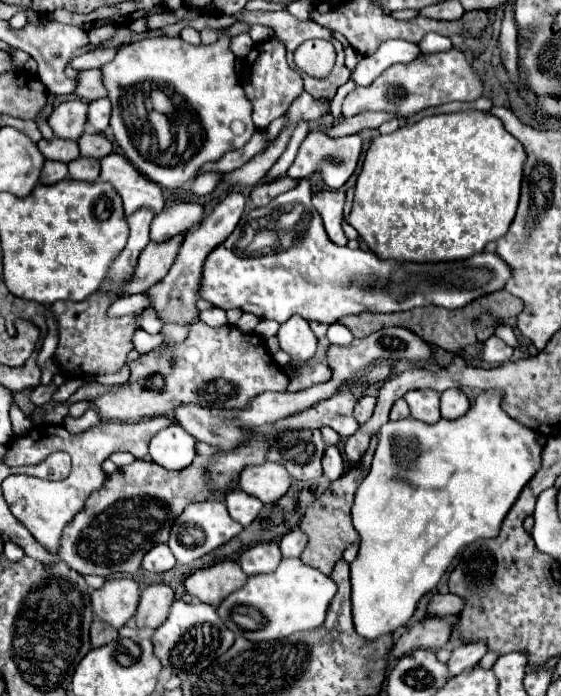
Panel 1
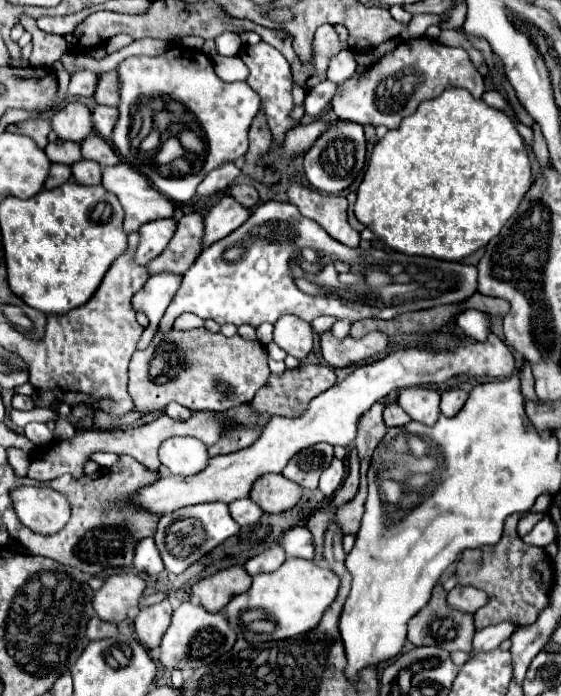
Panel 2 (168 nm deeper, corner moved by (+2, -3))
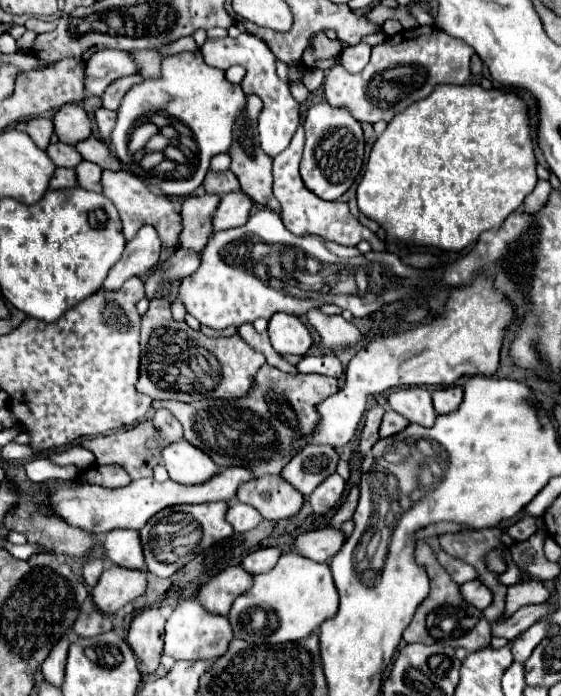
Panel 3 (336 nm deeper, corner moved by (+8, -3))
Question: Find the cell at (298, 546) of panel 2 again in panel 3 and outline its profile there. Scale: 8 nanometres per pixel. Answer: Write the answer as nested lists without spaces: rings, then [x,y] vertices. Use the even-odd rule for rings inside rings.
[[[324,527],[324,529],[302,531],[294,535],[292,549],[302,557],[308,557],[316,563],[324,563],[336,555],[342,543],[344,543],[344,535],[340,531]]]

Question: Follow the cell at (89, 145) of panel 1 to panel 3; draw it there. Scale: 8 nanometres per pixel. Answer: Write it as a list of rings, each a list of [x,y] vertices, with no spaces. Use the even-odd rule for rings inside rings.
[[[88,137],[88,139],[80,141],[80,143],[76,143],[74,147],[80,151],[82,159],[92,161],[92,163],[100,165],[102,169],[118,171],[118,169],[122,167],[122,165],[120,165],[120,161],[118,161],[118,159],[112,155],[112,151],[108,149],[108,145],[106,145],[106,143],[102,143],[100,139],[96,139],[96,137]]]

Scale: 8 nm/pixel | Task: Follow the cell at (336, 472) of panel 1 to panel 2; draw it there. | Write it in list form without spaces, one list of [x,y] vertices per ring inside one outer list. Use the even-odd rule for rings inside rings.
[[[334,459],[328,469],[324,469],[324,473],[320,477],[320,487],[318,487],[324,493],[324,497],[332,497],[336,493],[336,489],[340,487],[340,483],[344,479],[344,473],[346,473],[346,467],[338,459]]]

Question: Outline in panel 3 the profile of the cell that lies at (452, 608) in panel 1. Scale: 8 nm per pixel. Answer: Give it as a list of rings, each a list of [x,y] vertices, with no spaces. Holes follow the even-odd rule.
[[[478,579],[460,585],[460,595],[466,603],[474,605],[480,611],[484,611],[492,603],[492,591],[486,585],[482,585]]]

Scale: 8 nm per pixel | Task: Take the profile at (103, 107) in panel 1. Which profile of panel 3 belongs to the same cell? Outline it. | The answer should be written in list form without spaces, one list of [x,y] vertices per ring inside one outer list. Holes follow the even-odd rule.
[[[96,109],[94,113],[94,119],[96,119],[96,125],[98,125],[98,131],[100,131],[100,137],[104,141],[108,141],[108,135],[110,131],[114,129],[114,123],[116,123],[116,111],[110,111],[110,109]]]

